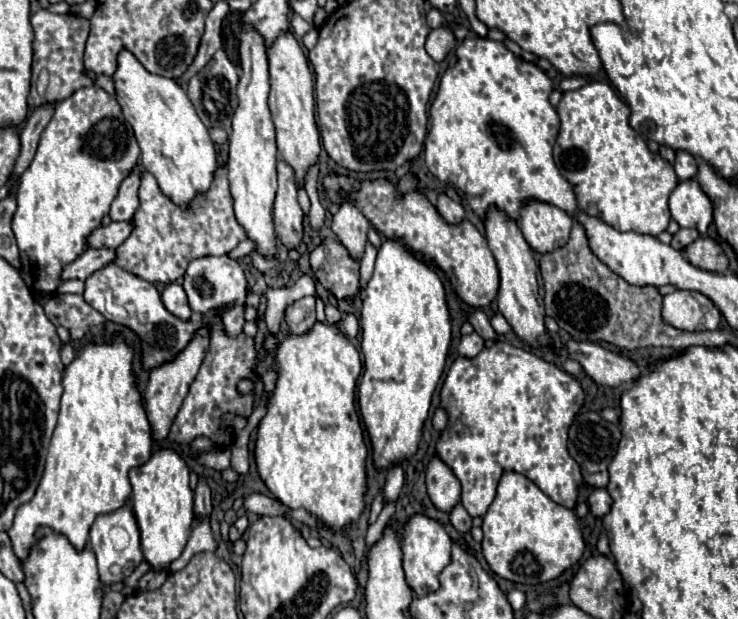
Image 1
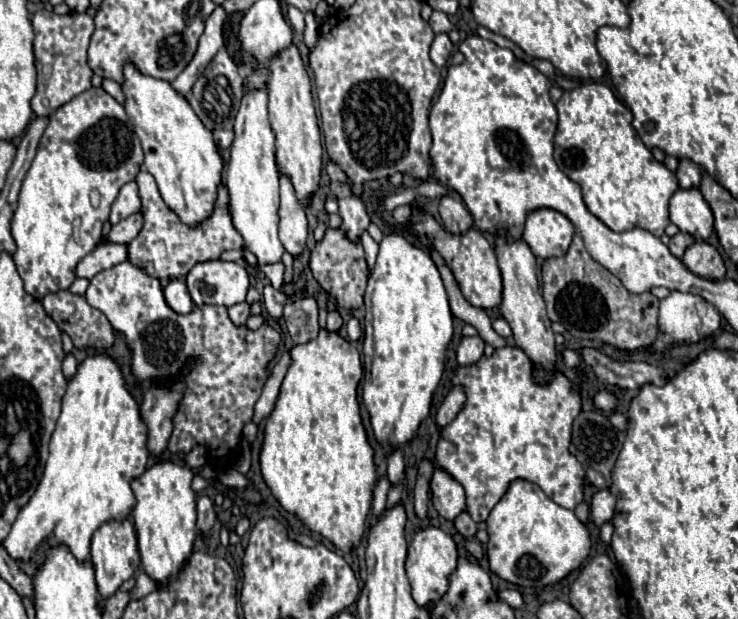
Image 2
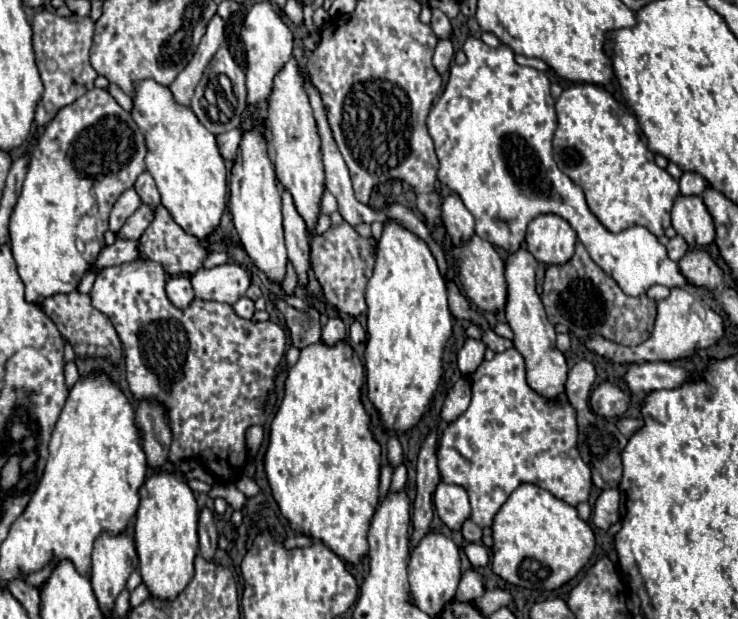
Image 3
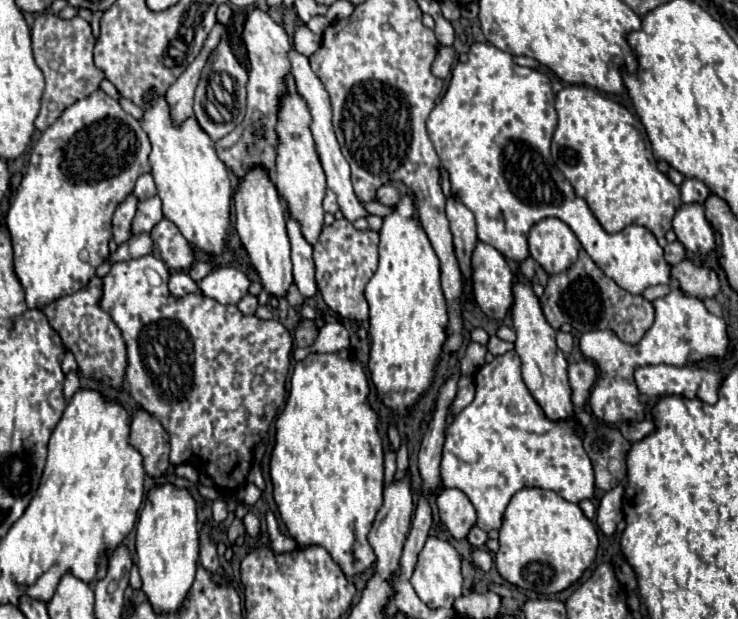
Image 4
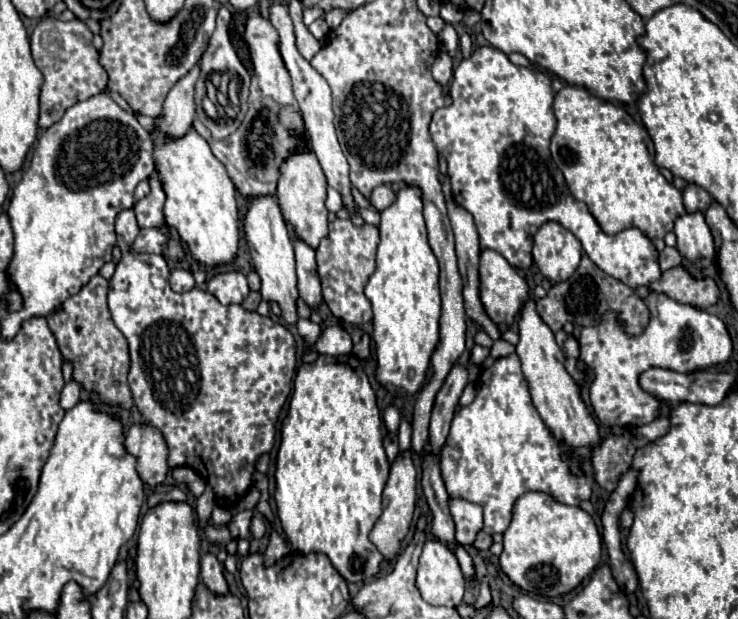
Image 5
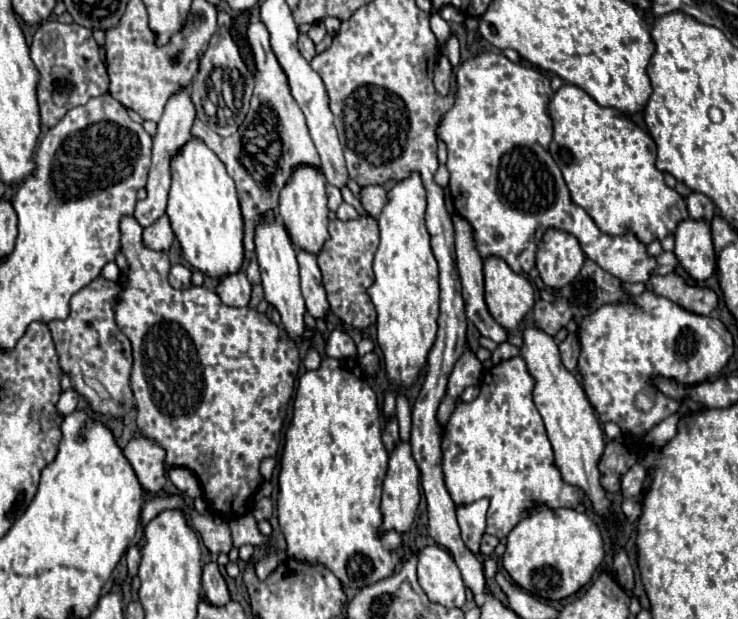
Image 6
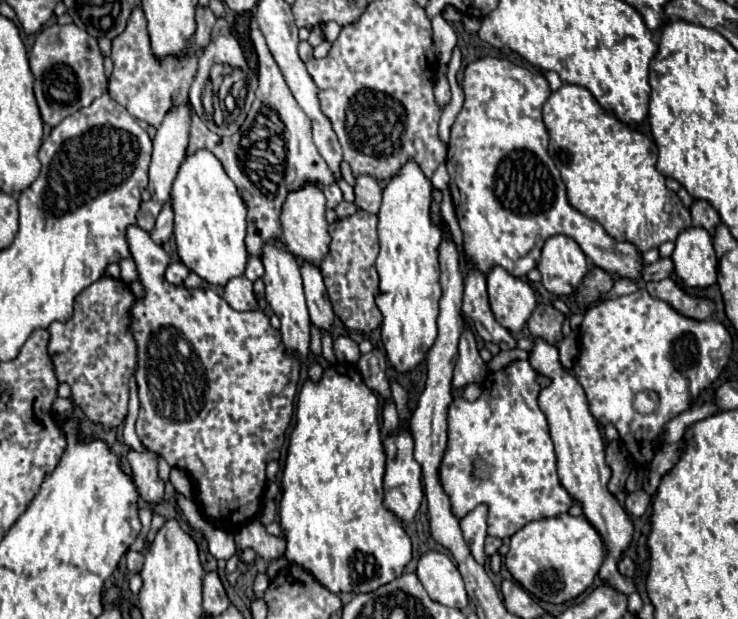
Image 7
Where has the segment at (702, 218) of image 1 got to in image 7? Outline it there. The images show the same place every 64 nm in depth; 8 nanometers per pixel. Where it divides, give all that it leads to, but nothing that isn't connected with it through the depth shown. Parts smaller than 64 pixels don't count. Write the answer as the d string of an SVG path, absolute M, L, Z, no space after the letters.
M690 228L676 238L672 262L686 288L710 288L716 284L718 258L712 248L712 236L704 228Z

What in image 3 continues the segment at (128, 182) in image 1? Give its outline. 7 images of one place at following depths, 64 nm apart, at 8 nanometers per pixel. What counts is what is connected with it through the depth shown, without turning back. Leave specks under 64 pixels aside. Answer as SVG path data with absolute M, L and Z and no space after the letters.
M130 188L128 192L124 192L124 194L120 196L120 200L114 204L112 212L110 212L110 230L112 230L114 234L118 234L120 228L124 226L124 222L134 214L134 210L136 210L140 204L142 204L142 202L140 202L138 194L134 192L134 188Z

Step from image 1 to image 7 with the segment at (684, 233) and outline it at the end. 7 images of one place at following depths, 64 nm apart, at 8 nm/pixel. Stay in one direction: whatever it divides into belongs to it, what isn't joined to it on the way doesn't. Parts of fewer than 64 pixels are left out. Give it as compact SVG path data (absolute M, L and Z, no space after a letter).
M666 258L666 260L658 260L658 262L650 264L650 266L646 266L642 270L640 278L646 284L646 282L654 282L654 280L664 280L670 274L672 274L672 262L670 262L670 258Z

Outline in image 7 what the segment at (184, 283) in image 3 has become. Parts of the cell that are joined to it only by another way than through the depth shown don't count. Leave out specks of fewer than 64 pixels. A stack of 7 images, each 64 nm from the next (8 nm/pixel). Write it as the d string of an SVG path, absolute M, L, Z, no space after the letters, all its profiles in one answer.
M172 262L172 264L168 264L168 268L166 268L166 280L170 282L170 284L184 284L184 280L186 280L186 276L190 274L190 270L182 264L182 262Z

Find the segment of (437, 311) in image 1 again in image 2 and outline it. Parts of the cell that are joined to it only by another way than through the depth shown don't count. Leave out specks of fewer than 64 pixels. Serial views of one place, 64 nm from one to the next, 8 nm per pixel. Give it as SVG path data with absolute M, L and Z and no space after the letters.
M388 232L380 242L380 252L372 268L368 288L364 294L366 318L364 318L364 386L362 400L370 412L376 438L390 448L406 444L420 422L430 412L432 394L444 372L446 346L452 340L452 312L448 296L430 254L416 246L402 232Z

